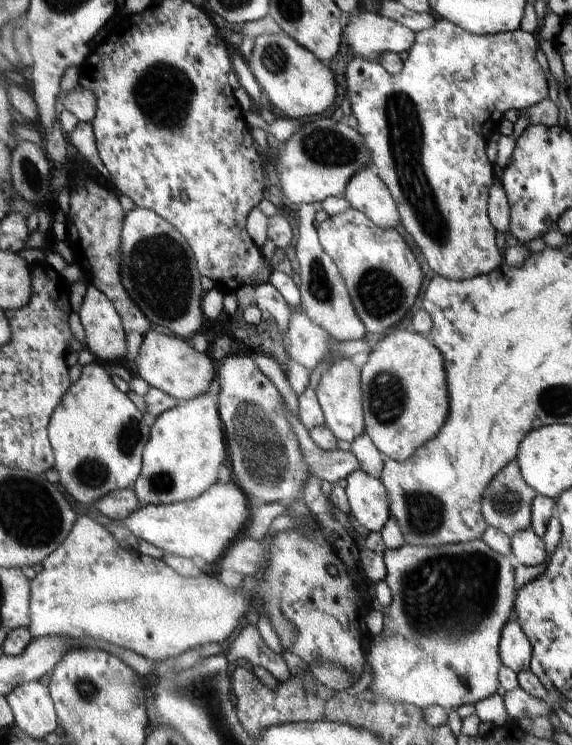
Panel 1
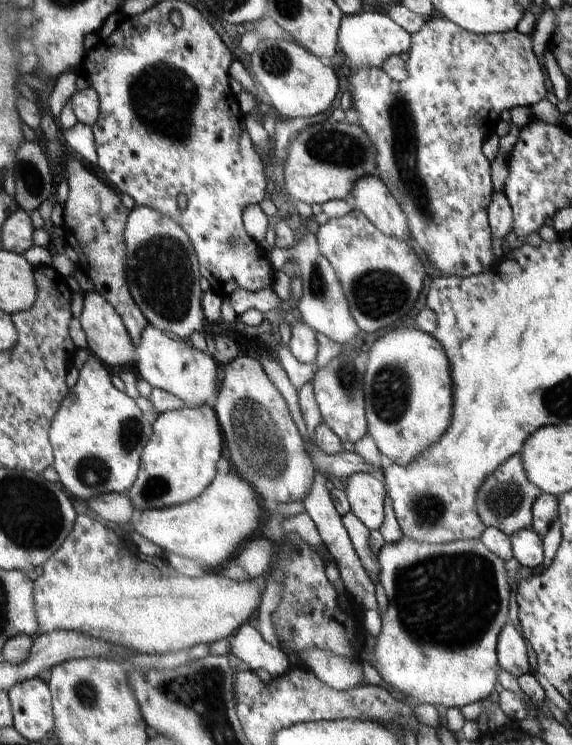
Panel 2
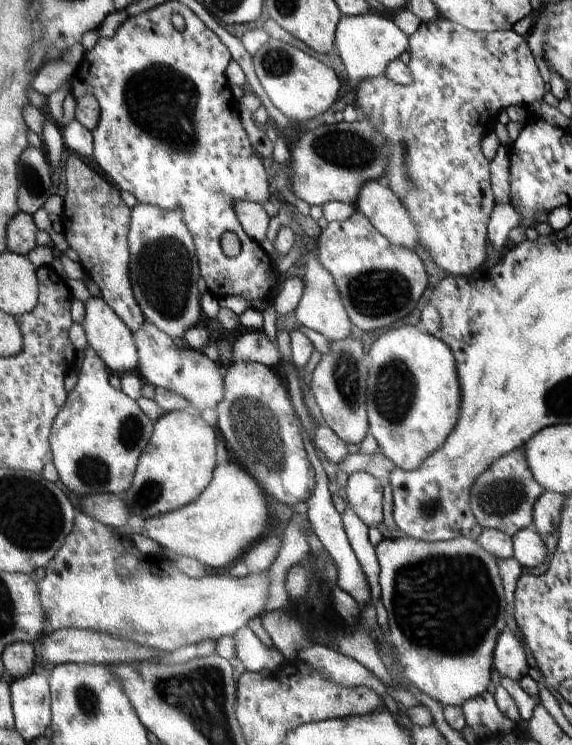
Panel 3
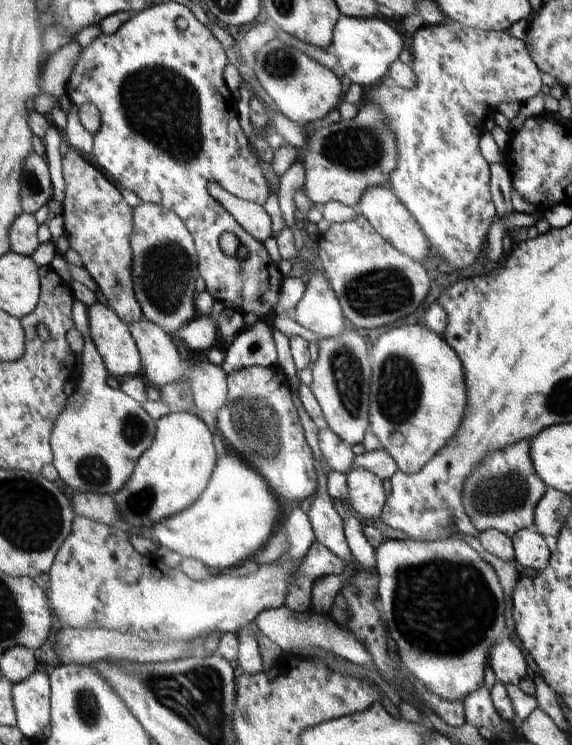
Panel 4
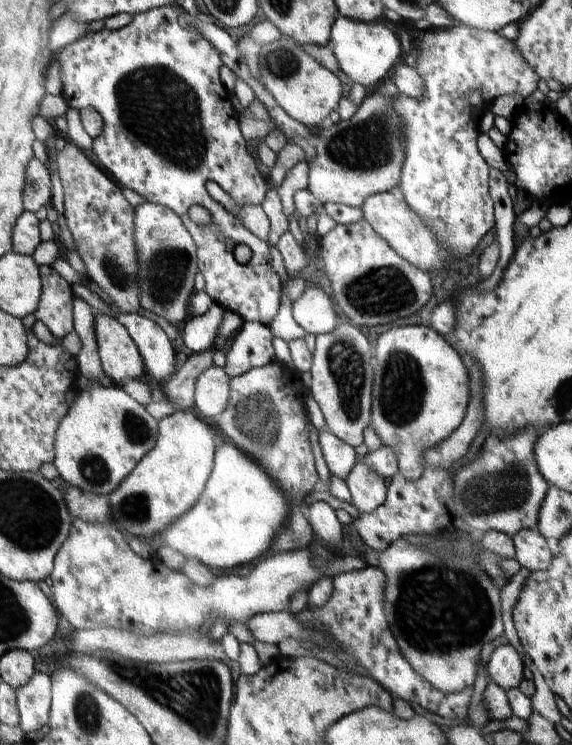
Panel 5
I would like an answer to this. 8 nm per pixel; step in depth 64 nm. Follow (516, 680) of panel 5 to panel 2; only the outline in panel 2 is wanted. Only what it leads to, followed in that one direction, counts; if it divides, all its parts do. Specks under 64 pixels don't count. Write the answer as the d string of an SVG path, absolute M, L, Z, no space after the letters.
M506 623L500 631L497 644L497 661L499 668L518 678L531 672L528 662L528 648L522 635L513 625Z

